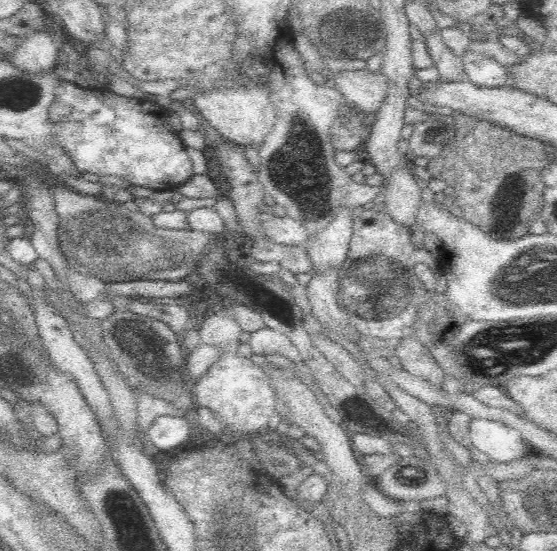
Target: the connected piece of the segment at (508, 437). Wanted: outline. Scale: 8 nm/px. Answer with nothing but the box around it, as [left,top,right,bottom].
[469,418,529,464]

